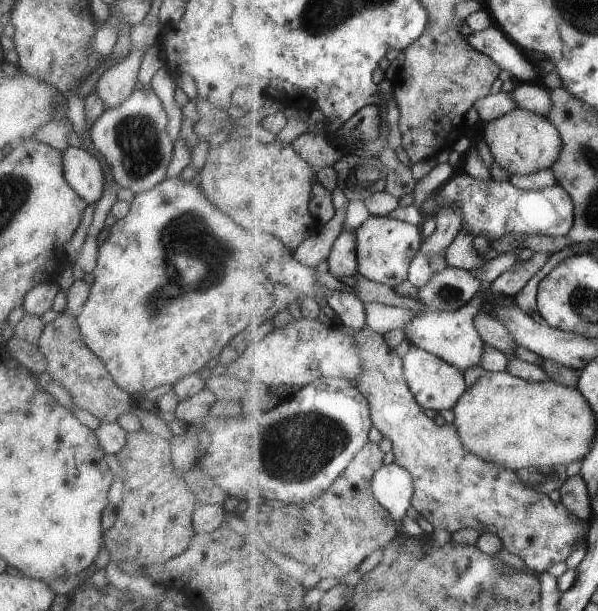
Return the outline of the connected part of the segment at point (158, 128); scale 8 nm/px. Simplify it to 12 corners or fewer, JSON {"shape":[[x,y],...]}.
{"shape":[[142,54],[142,90],[105,108],[90,142],[133,195],[160,183],[173,156],[168,118],[150,88],[166,66]]}

